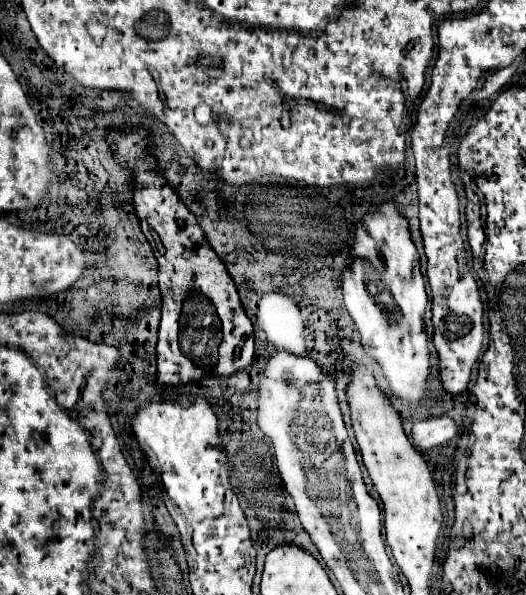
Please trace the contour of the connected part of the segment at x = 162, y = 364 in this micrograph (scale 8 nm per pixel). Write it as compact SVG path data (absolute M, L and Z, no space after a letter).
M109 132L107 142L115 152L115 160L133 168L137 184L133 196L135 212L159 262L163 310L157 344L157 388L179 388L205 376L231 376L247 370L253 364L253 356L247 360L241 346L253 344L253 324L239 302L225 264L205 240L195 216L179 202L173 188L157 176L147 150L147 132Z

